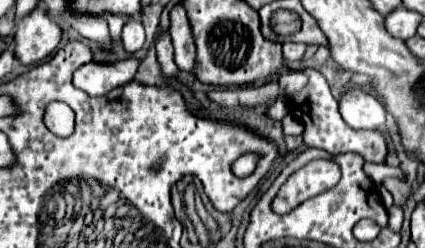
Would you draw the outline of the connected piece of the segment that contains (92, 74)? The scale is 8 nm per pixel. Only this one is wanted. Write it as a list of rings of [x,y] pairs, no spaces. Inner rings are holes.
[[[137,57],[102,63],[89,61],[75,71],[73,85],[89,93],[91,97],[99,97],[119,85],[125,85],[125,81],[131,81],[137,67],[139,67]]]

